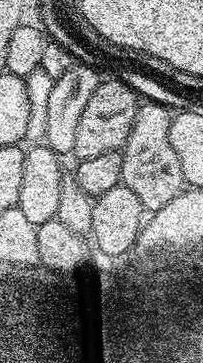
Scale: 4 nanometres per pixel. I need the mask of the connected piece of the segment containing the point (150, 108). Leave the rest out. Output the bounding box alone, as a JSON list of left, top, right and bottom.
[120,102,186,213]

